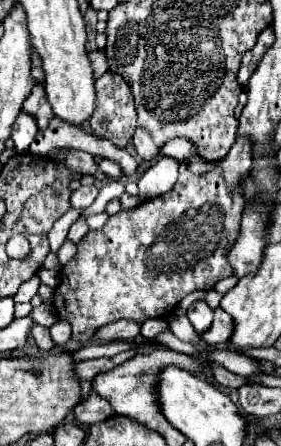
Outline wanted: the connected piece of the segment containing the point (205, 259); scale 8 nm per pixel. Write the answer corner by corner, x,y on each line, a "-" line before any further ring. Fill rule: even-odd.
237,139
225,159
215,163
215,169
195,177
185,163
179,165
179,181
167,195
143,201
133,209
121,209
111,215
103,229
89,231
77,245
77,255
61,269
61,283
55,289
53,307
59,319
73,327
71,339
87,343
95,331
119,319
133,319
143,323
147,319
167,317
175,311
179,301
195,289
213,289
223,277
233,275
227,255
239,235
239,221
243,207
241,183
253,163
253,143

